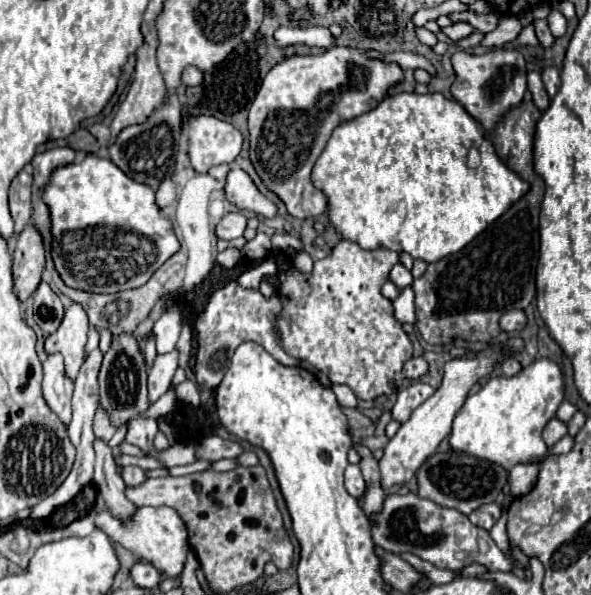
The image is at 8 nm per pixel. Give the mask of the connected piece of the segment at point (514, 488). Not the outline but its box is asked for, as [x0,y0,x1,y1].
[510,457,544,495]

